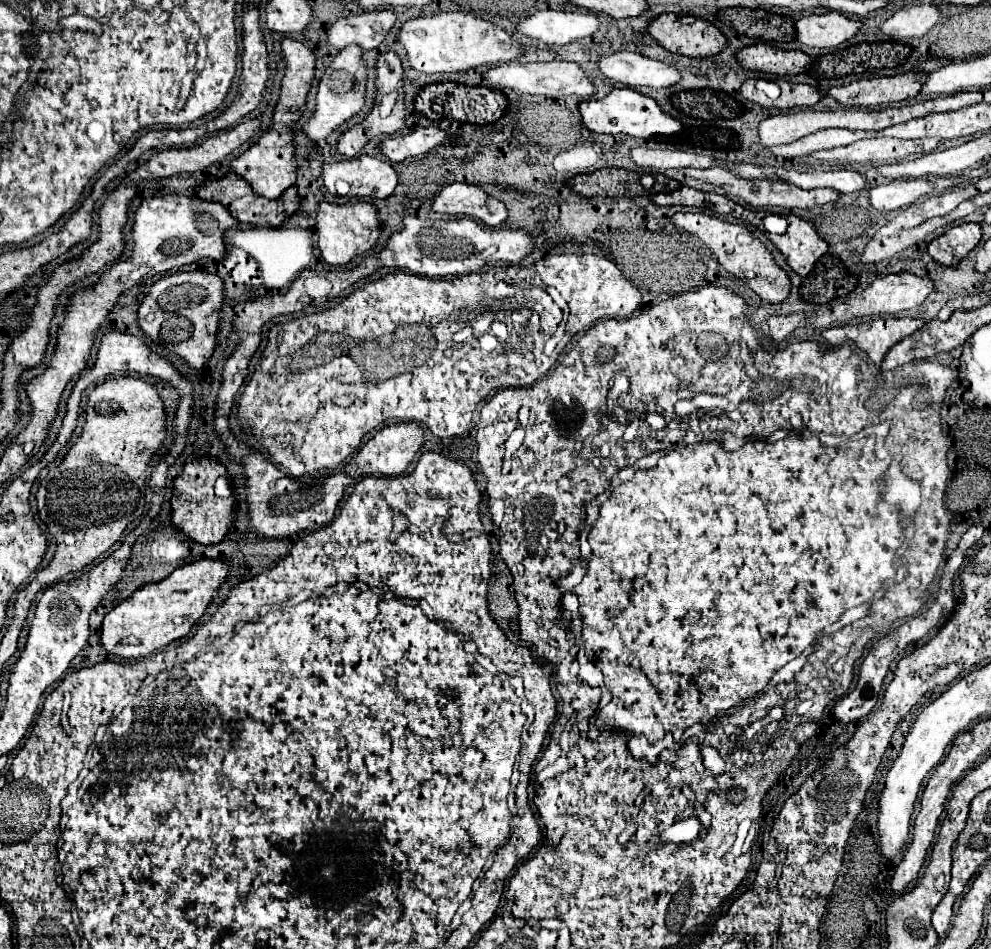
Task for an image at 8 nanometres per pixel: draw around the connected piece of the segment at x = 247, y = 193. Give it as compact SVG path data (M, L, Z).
M233 172L227 174L225 178L221 178L221 180L205 182L197 190L197 196L205 198L205 200L211 200L211 202L221 202L231 212L231 216L235 216L243 224L261 224L261 226L267 226L267 228L283 226L285 220L289 216L293 216L299 210L299 206L301 206L301 198L297 196L297 188L295 186L291 186L287 192L283 192L283 196L279 196L275 200L269 200L269 198L263 198L263 196L255 194L251 184L245 178L241 178L239 174L233 174Z

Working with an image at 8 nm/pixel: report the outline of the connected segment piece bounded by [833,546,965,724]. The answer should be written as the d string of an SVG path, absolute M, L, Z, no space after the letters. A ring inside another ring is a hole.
M957 546L957 550L947 558L945 568L943 568L943 576L941 576L941 584L939 584L939 594L937 594L937 600L935 600L935 604L933 604L931 608L927 608L925 612L921 612L919 616L915 616L913 620L909 620L907 624L899 626L897 630L893 630L891 634L883 636L881 640L877 640L877 642L873 644L871 652L867 654L867 658L865 658L863 664L861 664L861 672L859 672L859 682L857 682L857 686L855 686L849 694L845 694L843 698L839 698L837 704L835 704L833 716L835 716L841 724L857 722L857 720L861 720L863 716L867 716L867 714L873 710L873 706L877 704L877 698L879 698L879 692L881 692L881 684L883 684L883 680L885 680L885 676L887 676L887 672L889 672L891 662L903 652L905 646L909 646L911 642L917 642L919 638L923 638L931 628L935 628L935 626L939 624L941 618L945 618L945 616L949 616L953 612L955 606L953 578L955 578L955 574L957 574L959 566L963 564L963 558L965 558L965 552L961 552L959 546ZM945 586L951 586L951 592L949 592L949 588L945 588ZM945 594L951 594L951 596L945 596Z

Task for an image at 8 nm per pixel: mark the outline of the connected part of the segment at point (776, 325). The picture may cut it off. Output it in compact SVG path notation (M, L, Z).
M787 314L787 316L771 316L769 318L769 330L773 340L783 340L787 334L791 334L795 328L801 326L803 314Z

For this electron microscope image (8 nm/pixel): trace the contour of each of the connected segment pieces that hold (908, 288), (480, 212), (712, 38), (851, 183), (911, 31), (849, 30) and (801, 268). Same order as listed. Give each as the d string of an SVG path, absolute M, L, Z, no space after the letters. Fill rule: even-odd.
M911 272L889 274L873 282L873 314L897 314L919 306L931 292L935 282Z
M461 182L445 186L437 194L433 210L451 216L471 216L473 220L481 220L491 228L501 226L507 220L507 208L501 200L489 196L479 186Z
M663 14L651 22L649 34L669 52L683 56L715 56L727 46L725 34L703 18L693 24L681 24L679 16Z
M789 170L785 174L785 182L803 189L835 188L839 192L857 192L865 188L867 180L863 174L855 170L839 170L818 173L803 173Z
M921 4L895 12L889 20L881 24L881 30L895 40L911 40L925 36L939 20L941 12L937 4Z
M829 12L821 16L805 16L797 20L797 40L811 48L837 48L851 40L863 22L843 16L841 12Z
M797 216L787 218L789 230L783 236L767 234L769 240L785 254L789 266L799 274L807 276L813 272L817 260L829 250L829 244L817 234L815 224Z

